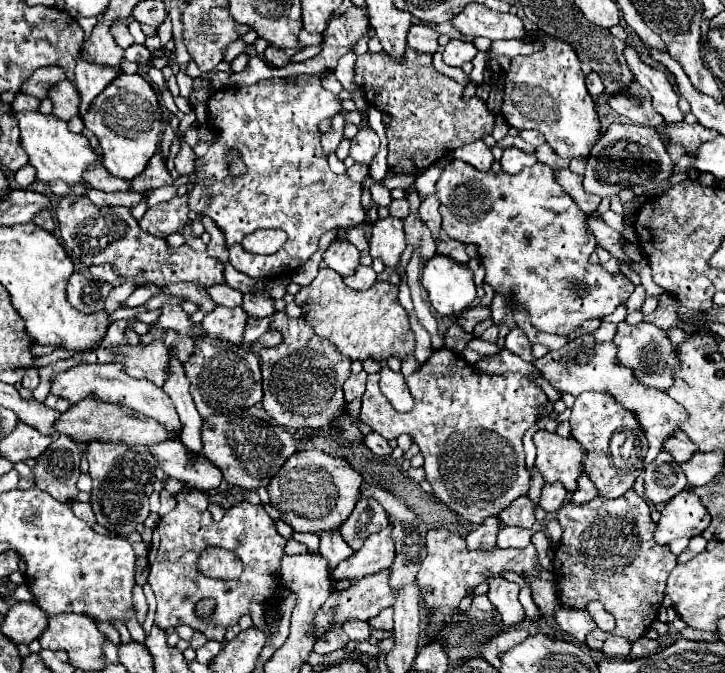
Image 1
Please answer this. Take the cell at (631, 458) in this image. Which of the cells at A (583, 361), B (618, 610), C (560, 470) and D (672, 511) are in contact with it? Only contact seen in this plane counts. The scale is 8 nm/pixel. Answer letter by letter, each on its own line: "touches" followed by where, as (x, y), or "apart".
A: touches (625, 408)
B: touches (616, 496)
C: touches (578, 442)
D: apart

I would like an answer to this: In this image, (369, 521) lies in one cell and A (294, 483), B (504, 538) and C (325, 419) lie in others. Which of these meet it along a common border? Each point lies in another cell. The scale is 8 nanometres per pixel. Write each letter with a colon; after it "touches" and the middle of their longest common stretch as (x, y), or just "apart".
A: touches (349, 515)
B: apart
C: apart

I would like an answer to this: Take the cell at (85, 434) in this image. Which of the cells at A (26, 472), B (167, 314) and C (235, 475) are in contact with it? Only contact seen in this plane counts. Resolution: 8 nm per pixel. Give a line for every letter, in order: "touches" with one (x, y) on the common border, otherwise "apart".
A: apart
B: apart
C: apart

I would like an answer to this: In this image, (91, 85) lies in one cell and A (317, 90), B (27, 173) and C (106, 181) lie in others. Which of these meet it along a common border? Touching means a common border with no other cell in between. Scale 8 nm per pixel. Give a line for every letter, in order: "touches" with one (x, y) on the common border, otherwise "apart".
A: apart
B: apart
C: apart

